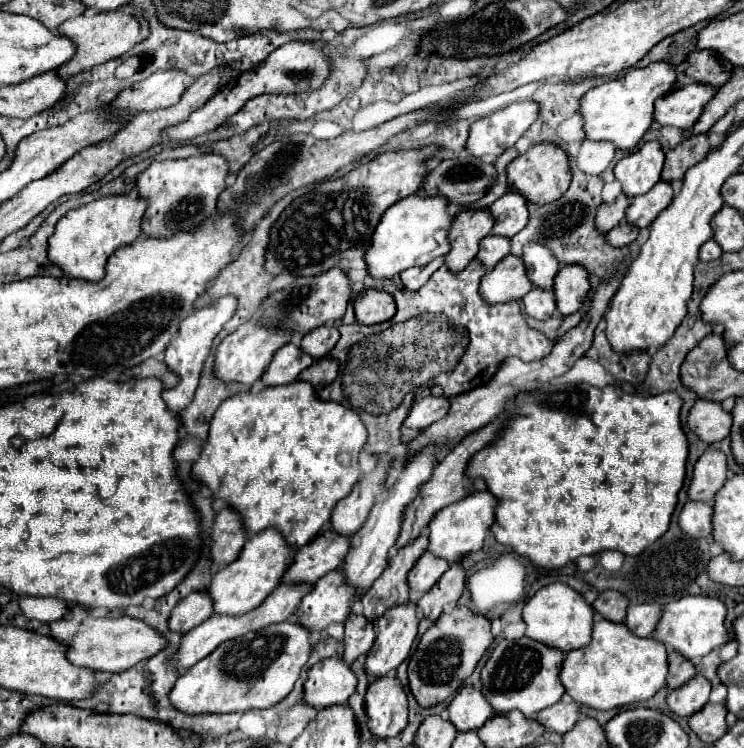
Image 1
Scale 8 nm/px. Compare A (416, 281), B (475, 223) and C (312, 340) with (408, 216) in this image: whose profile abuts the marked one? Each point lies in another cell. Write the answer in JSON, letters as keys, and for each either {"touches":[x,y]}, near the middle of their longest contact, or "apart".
{"A":{"touches":[422,266]},"B":{"touches":[449,238]},"C":"apart"}

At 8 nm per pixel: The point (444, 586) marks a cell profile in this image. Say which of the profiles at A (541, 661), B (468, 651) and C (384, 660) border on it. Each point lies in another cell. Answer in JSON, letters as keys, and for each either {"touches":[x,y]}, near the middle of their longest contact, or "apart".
{"A":"apart","B":{"touches":[444,610]},"C":{"touches":[418,609]}}

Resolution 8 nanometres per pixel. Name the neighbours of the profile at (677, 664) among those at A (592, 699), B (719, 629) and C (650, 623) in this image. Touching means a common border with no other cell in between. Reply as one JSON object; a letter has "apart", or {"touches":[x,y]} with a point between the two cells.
{"A":{"touches":[668,668]},"B":{"touches":[682,655]},"C":"apart"}

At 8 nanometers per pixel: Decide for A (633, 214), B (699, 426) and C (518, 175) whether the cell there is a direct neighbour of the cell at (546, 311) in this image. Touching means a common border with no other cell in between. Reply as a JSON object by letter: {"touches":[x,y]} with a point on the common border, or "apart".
{"A":"apart","B":"apart","C":"apart"}

